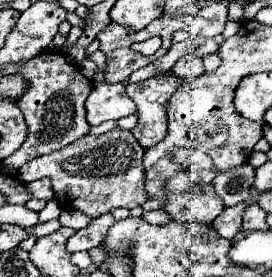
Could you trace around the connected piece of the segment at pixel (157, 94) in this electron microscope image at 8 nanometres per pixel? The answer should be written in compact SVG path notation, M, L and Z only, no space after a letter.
M174 75L152 77L134 85L126 85L126 93L138 107L138 125L132 135L144 149L154 147L166 135L166 107L172 93L180 87L182 79Z

